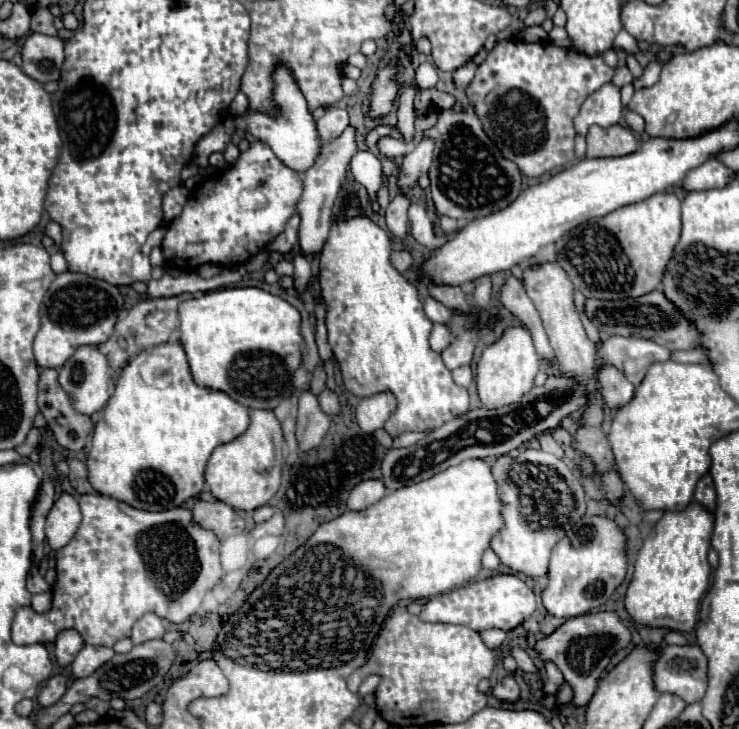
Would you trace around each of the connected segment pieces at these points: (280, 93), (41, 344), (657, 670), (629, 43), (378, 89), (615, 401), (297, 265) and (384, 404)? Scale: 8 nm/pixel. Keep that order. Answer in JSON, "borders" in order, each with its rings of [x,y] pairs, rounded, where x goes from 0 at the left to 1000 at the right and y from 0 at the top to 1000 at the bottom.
{"borders":[[[[376,92],[373,103],[371,103],[371,114],[373,114],[373,125],[371,125],[371,136],[379,144],[379,158],[373,163],[357,158],[357,155],[346,155],[346,152],[333,152],[333,158],[319,163],[319,171],[325,177],[338,180],[346,191],[363,196],[368,202],[368,207],[373,210],[373,215],[395,229],[398,235],[414,235],[430,215],[433,207],[433,193],[428,185],[428,169],[417,152],[414,136],[406,128],[406,122],[401,119],[395,103],[390,103],[390,95]]],[[[84,374],[65,394],[54,421],[54,451],[46,462],[46,492],[57,506],[84,503],[103,476],[135,473],[152,460],[152,449],[165,424],[168,407],[160,394],[119,377]]],[[[893,885],[890,888],[890,904],[885,907],[885,942],[893,951],[909,951],[923,956],[928,964],[947,962],[955,948],[955,901],[947,893],[947,888],[931,885],[931,888],[915,888],[915,885]]],[[[839,43],[839,48],[834,51],[834,56],[831,56],[831,62],[834,64],[842,64],[842,67],[847,67],[847,70],[853,70],[853,73],[863,73],[866,70],[866,64],[863,64],[863,56],[855,51],[855,48],[850,48],[850,43]]],[[[520,92],[506,117],[503,117],[503,139],[501,139],[501,160],[514,160],[520,155],[525,155],[530,150],[530,141],[533,141],[533,133],[539,130],[539,117],[533,114],[533,106],[536,103],[536,95],[533,92]]],[[[817,503],[809,512],[809,523],[815,531],[815,547],[828,564],[853,553],[861,539],[861,531],[855,525],[850,525],[844,512],[834,509],[834,503]]],[[[403,350],[403,353],[398,355],[398,383],[401,383],[403,391],[406,391],[406,399],[414,396],[417,385],[419,385],[419,377],[422,377],[419,361],[417,361],[409,350]]],[[[514,539],[498,547],[487,547],[482,558],[482,578],[493,594],[506,594],[509,588],[520,586],[525,569],[536,561],[533,542]]]]}

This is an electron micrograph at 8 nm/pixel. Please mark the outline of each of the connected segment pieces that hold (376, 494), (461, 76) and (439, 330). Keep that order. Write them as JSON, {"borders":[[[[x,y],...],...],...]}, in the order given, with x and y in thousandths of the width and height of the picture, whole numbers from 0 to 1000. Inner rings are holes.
{"borders":[[[[501,657],[501,660],[490,660],[484,663],[474,679],[471,679],[471,698],[474,701],[493,701],[495,695],[501,695],[503,690],[514,687],[517,682],[522,679],[522,668],[517,660],[509,660],[509,657]]],[[[633,84],[628,92],[617,95],[617,100],[614,100],[614,114],[617,114],[617,119],[628,119],[628,117],[633,117],[633,114],[641,108],[644,95],[647,95],[647,89],[644,89],[641,84]]],[[[587,443],[585,457],[582,457],[582,476],[587,481],[598,484],[609,473],[609,468],[612,468],[612,460],[609,460],[606,449],[604,446],[595,446],[595,443]]]]}

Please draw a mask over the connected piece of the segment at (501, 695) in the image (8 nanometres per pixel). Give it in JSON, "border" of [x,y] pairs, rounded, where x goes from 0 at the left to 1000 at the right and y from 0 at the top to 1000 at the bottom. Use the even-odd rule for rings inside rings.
{"border":[[[690,926],[690,929],[682,929],[679,934],[674,934],[668,942],[666,942],[666,953],[671,959],[679,959],[685,964],[698,964],[704,959],[704,942],[698,937],[698,931]]]}

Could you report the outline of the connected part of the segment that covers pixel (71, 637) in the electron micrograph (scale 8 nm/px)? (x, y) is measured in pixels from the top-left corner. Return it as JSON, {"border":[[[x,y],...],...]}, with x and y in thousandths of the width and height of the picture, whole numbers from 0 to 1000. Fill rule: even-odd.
{"border":[[[84,866],[78,871],[73,898],[76,898],[76,907],[78,907],[81,918],[89,918],[100,907],[100,901],[111,890],[111,885],[114,885],[114,879],[108,877],[106,866]]]}

